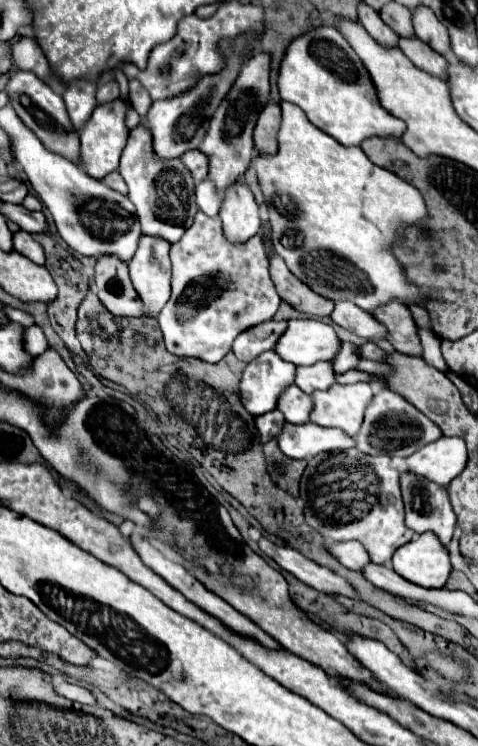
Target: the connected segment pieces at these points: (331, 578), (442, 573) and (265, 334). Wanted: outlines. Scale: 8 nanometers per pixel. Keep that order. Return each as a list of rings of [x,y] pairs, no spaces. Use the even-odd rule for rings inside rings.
[[[262,537],[258,543],[260,543],[262,553],[266,553],[284,571],[288,571],[290,575],[294,575],[298,581],[306,583],[308,587],[312,587],[320,593],[326,593],[326,595],[344,595],[348,599],[362,599],[360,593],[356,593],[356,589],[344,577],[340,577],[338,573],[334,573],[328,567],[322,567],[322,565],[310,561],[296,549],[278,547],[272,541],[268,541],[266,537]]]
[[[424,533],[424,535],[414,537],[412,541],[402,545],[394,553],[392,569],[396,573],[400,573],[400,577],[404,577],[406,581],[412,581],[414,585],[420,585],[420,587],[426,587],[426,589],[442,589],[446,585],[450,571],[452,571],[452,565],[450,565],[448,549],[444,545],[440,545],[438,537],[432,535],[432,533]]]
[[[264,321],[256,327],[246,329],[232,347],[232,353],[244,361],[250,363],[252,359],[256,359],[260,353],[270,351],[272,345],[280,339],[280,335],[286,329],[286,321]]]

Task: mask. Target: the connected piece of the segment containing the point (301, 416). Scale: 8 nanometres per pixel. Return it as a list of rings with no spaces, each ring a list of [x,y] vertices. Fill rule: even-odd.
[[[290,385],[290,389],[284,389],[284,393],[280,393],[276,409],[284,413],[284,419],[288,423],[306,423],[310,419],[310,411],[314,409],[314,405],[310,395],[296,389],[296,385]]]

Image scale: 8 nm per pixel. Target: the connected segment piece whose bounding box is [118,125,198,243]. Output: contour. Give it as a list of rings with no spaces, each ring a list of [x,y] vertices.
[[[138,125],[130,137],[128,143],[124,147],[122,159],[120,159],[120,167],[118,173],[124,177],[130,193],[130,201],[136,205],[136,215],[140,217],[140,225],[142,225],[142,235],[154,235],[160,237],[168,243],[176,243],[180,241],[180,237],[184,235],[184,231],[192,225],[194,215],[198,213],[198,205],[194,201],[194,179],[188,173],[188,169],[180,163],[180,161],[160,161],[152,149],[152,135],[148,133],[148,129],[144,125]]]

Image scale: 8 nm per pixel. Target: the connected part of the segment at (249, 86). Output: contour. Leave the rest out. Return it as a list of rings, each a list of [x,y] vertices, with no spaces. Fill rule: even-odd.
[[[256,53],[248,63],[242,65],[238,77],[232,83],[232,89],[226,93],[224,101],[212,115],[208,133],[200,143],[200,151],[204,151],[208,157],[208,167],[210,167],[208,177],[210,181],[214,181],[218,191],[226,191],[230,185],[240,181],[250,167],[250,161],[254,157],[252,131],[260,109],[264,109],[264,105],[270,99],[268,77],[270,77],[270,57],[266,53]]]

